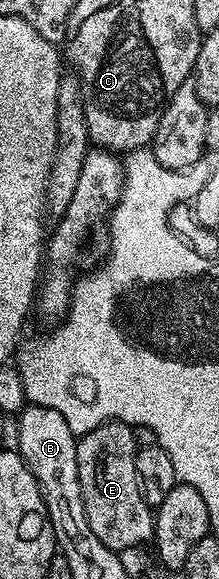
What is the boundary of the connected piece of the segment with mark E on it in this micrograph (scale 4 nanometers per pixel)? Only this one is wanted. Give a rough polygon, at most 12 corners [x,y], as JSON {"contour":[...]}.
{"contour":[[133,426],[77,443],[87,523],[114,551],[153,541]]}

